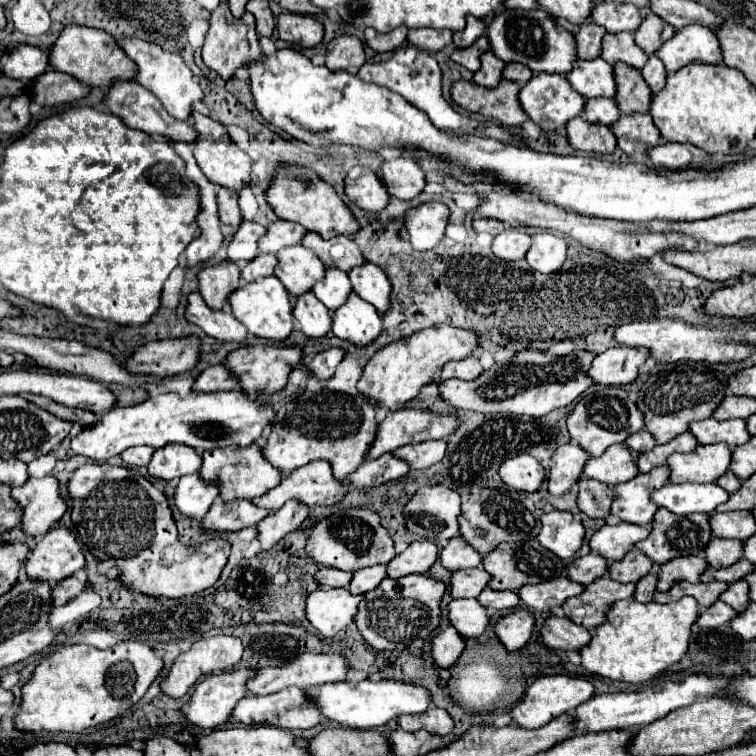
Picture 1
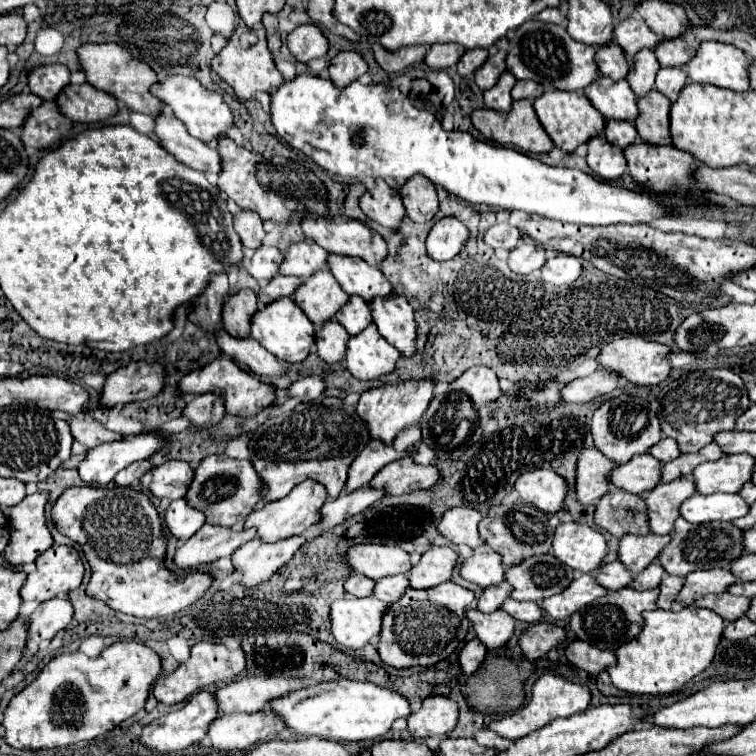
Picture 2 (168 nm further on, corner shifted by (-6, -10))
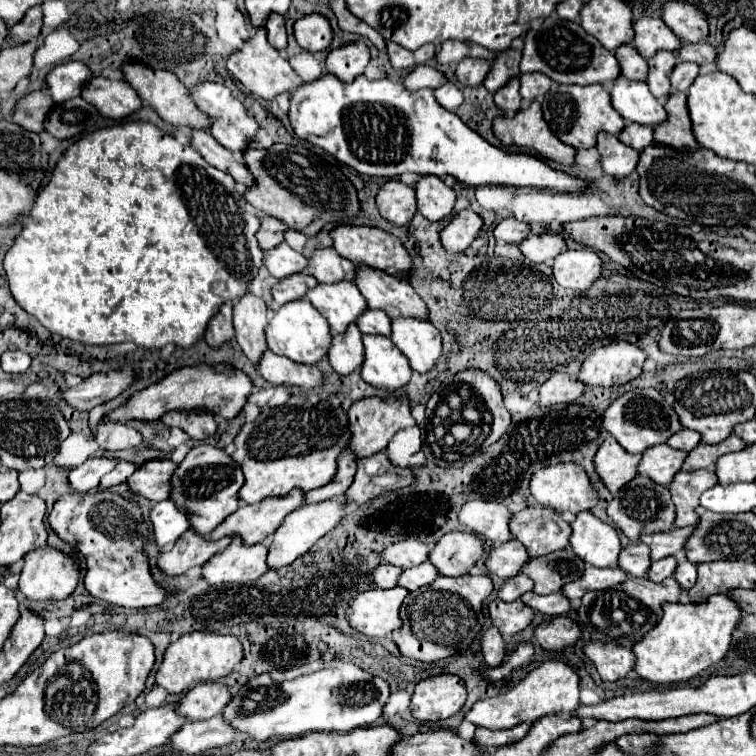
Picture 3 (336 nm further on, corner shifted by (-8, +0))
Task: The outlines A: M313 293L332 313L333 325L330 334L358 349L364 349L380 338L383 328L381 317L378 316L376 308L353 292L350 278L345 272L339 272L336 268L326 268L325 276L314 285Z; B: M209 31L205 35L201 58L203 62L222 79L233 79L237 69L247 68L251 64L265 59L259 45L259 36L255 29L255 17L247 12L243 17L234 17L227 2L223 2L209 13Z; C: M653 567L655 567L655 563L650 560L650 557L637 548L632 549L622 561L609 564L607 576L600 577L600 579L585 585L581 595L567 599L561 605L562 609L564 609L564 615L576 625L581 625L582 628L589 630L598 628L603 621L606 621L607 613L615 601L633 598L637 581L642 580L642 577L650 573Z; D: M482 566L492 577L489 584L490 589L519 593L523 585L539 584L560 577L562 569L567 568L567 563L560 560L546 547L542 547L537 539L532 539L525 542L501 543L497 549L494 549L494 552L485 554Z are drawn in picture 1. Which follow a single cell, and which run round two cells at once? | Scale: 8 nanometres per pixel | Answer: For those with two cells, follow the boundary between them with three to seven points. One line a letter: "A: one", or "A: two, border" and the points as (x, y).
A: two, border (352, 291), (345, 302), (331, 312)
B: one
C: two, border (607, 576), (609, 575), (620, 582), (626, 583), (631, 581), (635, 583)
D: one

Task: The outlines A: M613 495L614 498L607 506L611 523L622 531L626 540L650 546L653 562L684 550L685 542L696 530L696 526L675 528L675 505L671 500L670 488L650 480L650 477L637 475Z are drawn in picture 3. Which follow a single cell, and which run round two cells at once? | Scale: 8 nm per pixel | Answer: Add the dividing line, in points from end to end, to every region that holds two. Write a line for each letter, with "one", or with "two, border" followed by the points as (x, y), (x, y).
A: two, border (674, 528), (663, 532), (645, 533), (639, 541)

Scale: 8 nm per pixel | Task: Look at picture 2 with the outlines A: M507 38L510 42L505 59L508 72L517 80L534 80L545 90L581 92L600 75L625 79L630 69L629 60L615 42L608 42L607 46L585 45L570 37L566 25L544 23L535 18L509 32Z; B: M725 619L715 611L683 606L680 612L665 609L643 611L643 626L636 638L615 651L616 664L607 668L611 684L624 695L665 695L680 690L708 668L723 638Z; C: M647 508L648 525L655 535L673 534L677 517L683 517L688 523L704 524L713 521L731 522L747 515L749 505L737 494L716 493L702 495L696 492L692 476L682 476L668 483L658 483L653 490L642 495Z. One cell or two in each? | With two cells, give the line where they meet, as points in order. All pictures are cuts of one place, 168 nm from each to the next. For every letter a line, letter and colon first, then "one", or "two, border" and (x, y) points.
A: two, border (595, 46), (594, 61), (599, 75)
B: one
C: two, border (695, 492), (679, 505), (678, 511), (680, 516)

